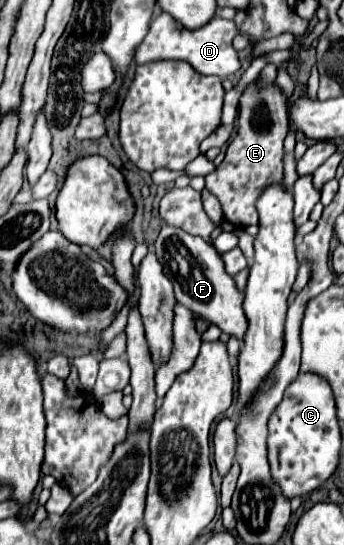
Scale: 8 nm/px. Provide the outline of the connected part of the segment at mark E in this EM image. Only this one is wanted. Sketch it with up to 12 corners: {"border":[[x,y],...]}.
{"border":[[249,83],[239,129],[205,177],[225,221],[257,225],[283,181],[289,97]]}

